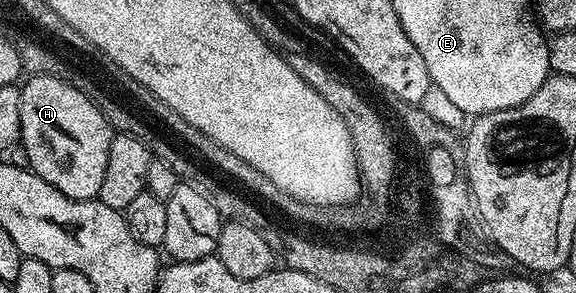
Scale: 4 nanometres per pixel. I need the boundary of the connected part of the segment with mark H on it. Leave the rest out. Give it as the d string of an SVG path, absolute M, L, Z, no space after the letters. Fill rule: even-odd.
M55 74L31 76L28 84L22 85L19 138L29 154L32 172L71 200L93 200L101 190L101 178L105 178L113 131L92 97L59 78Z

